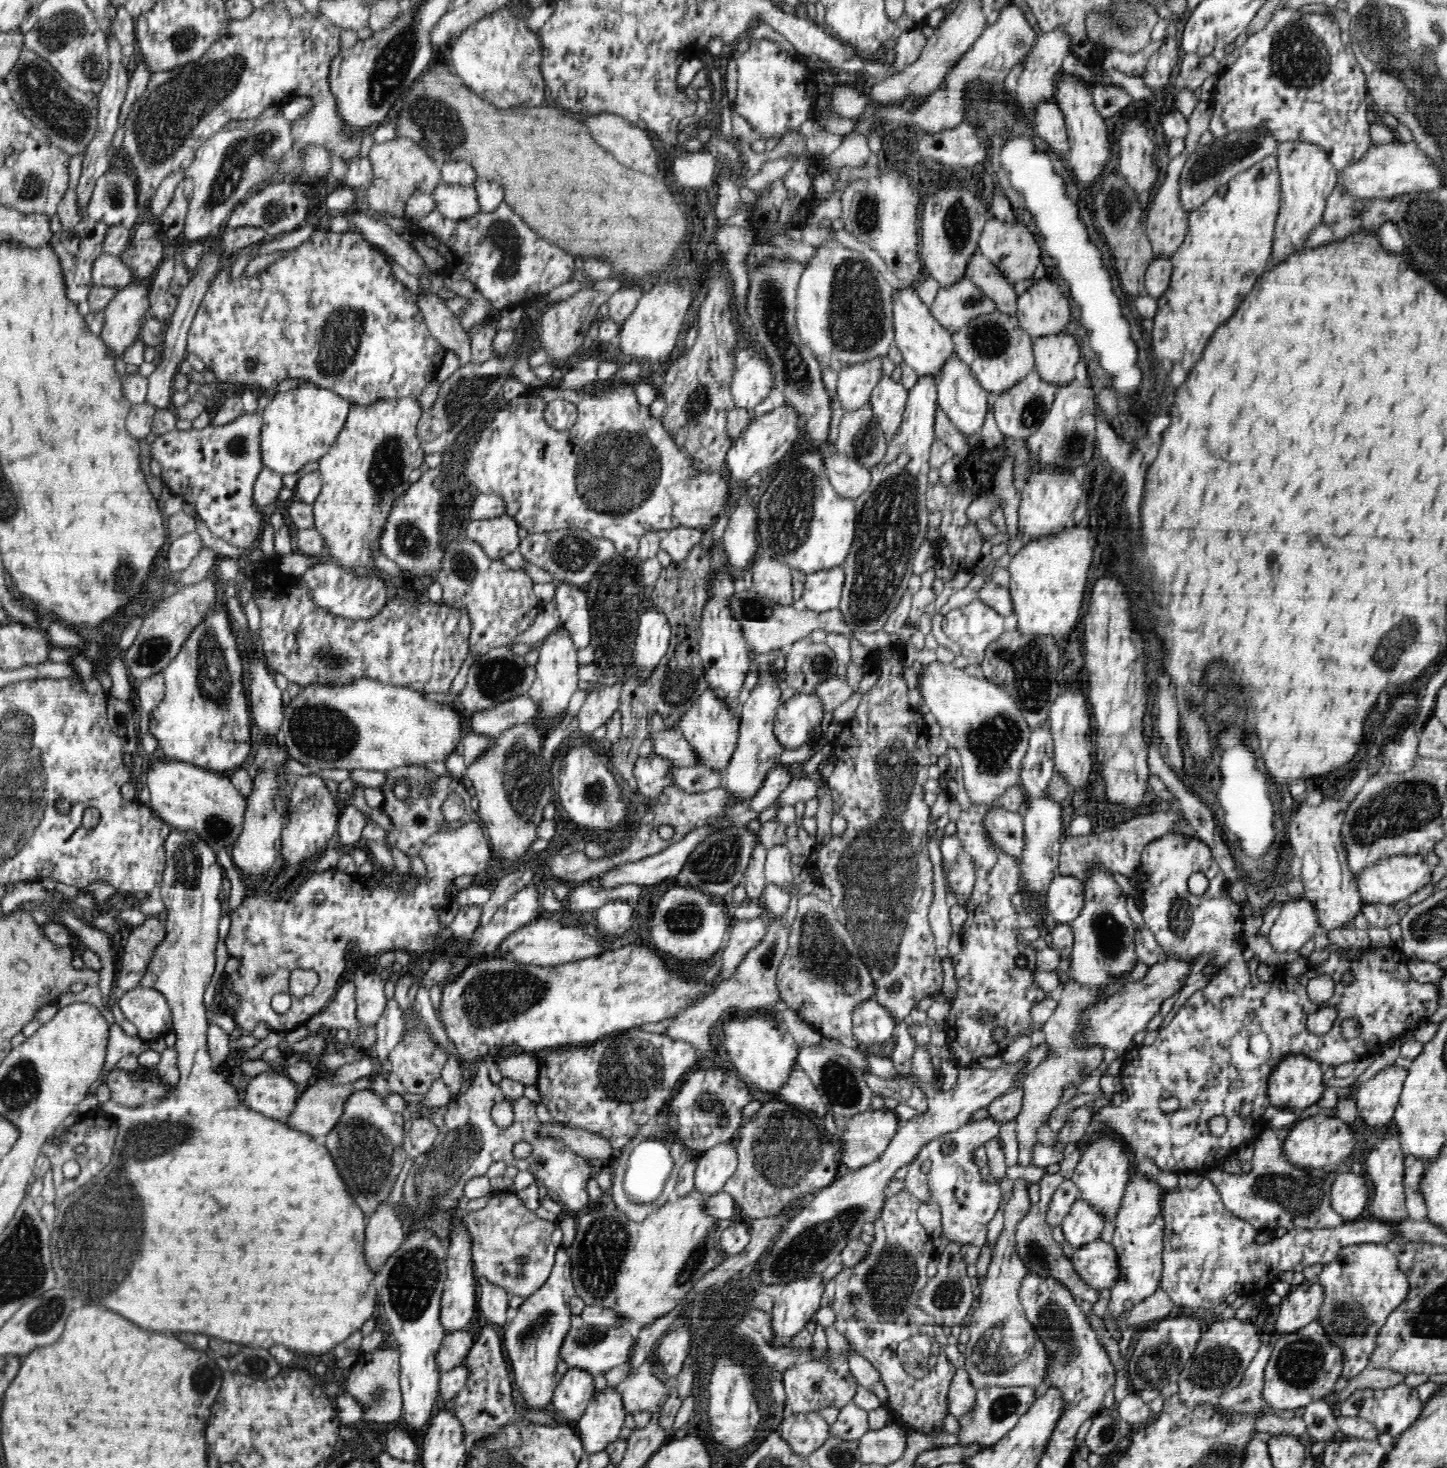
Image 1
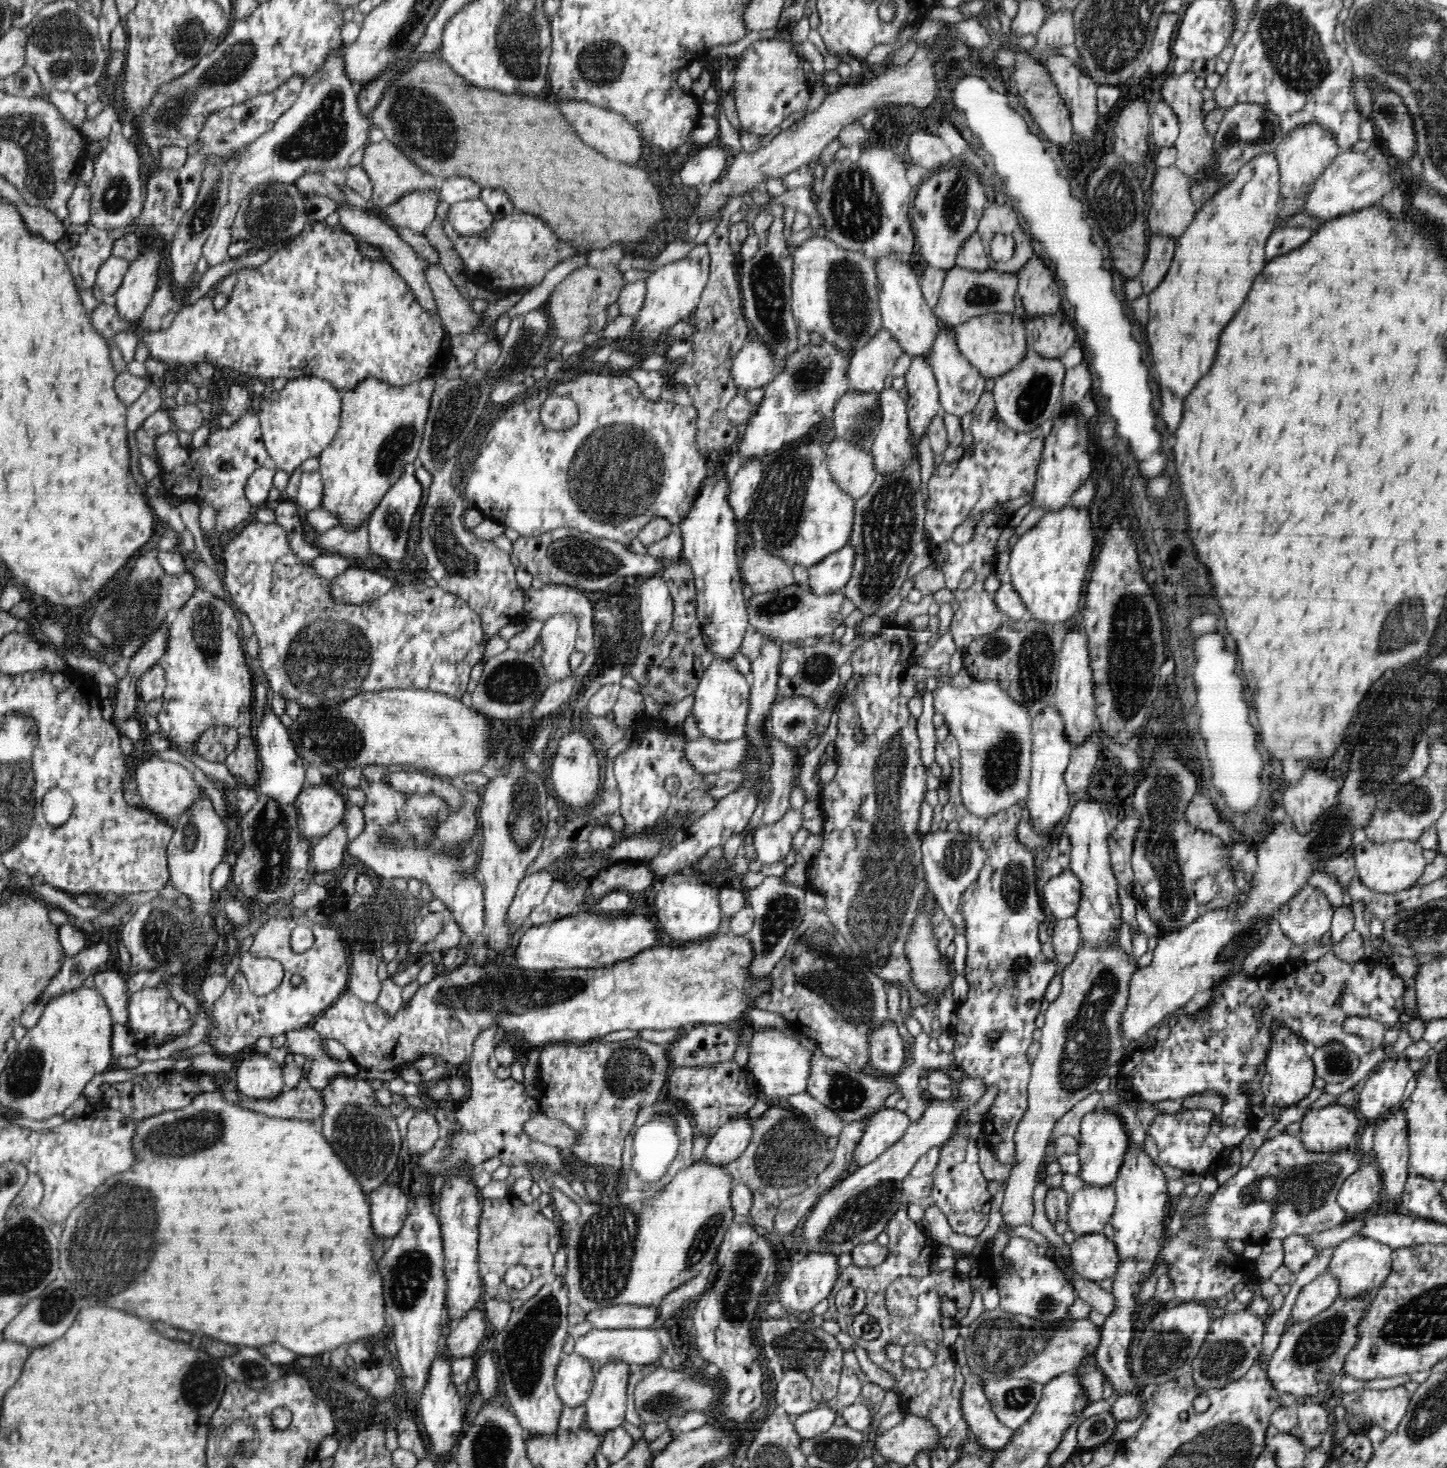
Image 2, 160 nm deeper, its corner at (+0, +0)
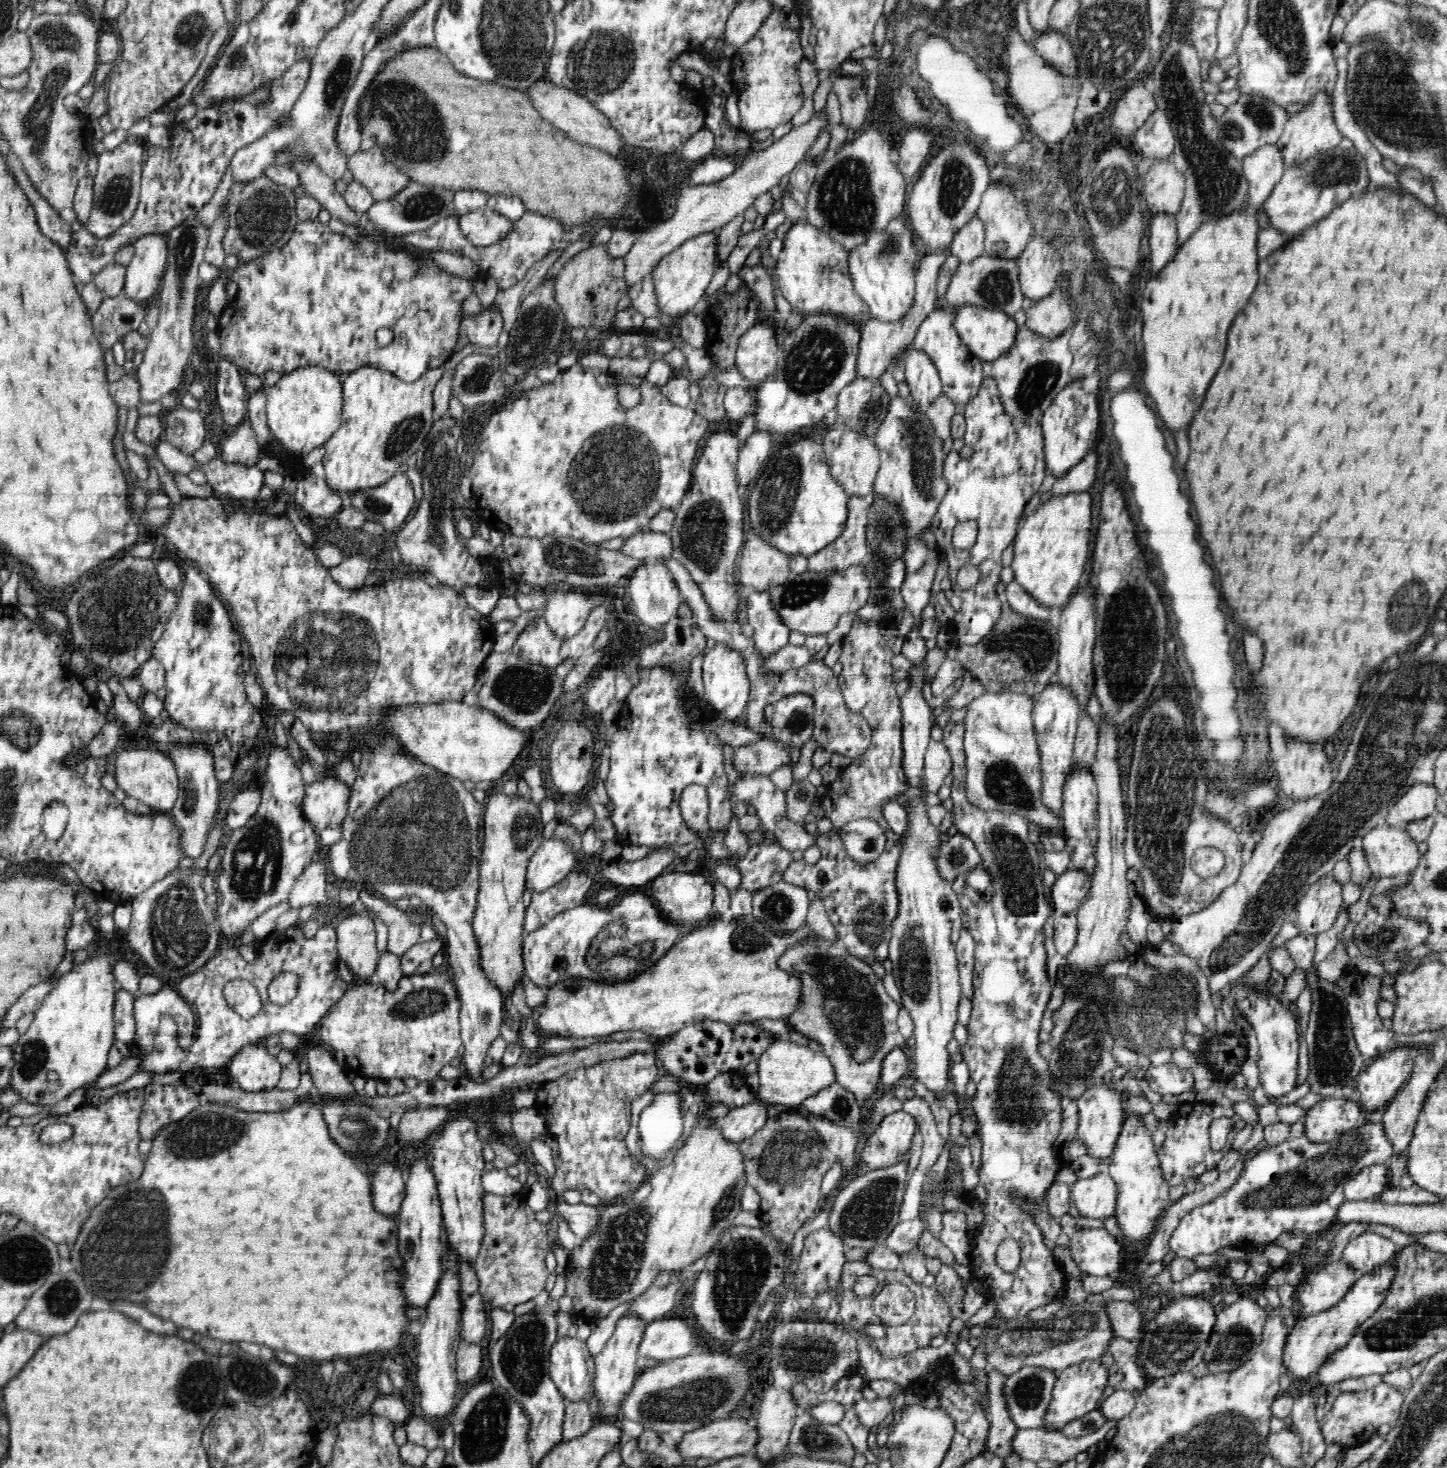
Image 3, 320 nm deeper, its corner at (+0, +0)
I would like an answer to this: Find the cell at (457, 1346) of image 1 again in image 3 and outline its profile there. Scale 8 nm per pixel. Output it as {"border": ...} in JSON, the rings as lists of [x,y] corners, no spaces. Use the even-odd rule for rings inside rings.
{"border":[[[479,1292],[471,1294],[470,1297],[462,1297],[461,1303],[461,1339],[473,1345],[478,1345],[480,1340],[486,1336],[490,1308],[483,1301]]]}

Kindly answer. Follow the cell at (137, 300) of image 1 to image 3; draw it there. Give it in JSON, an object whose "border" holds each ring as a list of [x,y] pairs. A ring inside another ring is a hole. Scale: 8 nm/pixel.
{"border":[[[152,233],[140,237],[133,244],[132,256],[125,264],[124,293],[139,303],[153,301],[164,276],[167,256],[166,235]]]}

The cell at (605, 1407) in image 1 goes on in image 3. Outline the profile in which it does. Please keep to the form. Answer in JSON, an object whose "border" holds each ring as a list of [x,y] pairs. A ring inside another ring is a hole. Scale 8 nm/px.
{"border":[[[625,1313],[616,1323],[615,1330],[606,1346],[593,1357],[595,1365],[595,1380],[593,1381],[593,1395],[595,1406],[594,1415],[600,1422],[608,1416],[618,1414],[619,1408],[622,1408],[622,1402],[632,1389],[632,1385],[637,1380],[640,1371],[636,1367],[636,1358],[638,1358],[638,1344],[640,1344],[641,1335],[644,1334],[646,1323],[642,1323],[634,1313]]]}

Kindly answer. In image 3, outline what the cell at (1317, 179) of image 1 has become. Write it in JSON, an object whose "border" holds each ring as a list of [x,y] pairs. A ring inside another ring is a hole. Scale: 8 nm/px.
{"border":[[[1320,93],[1306,108],[1289,116],[1276,145],[1282,153],[1284,166],[1292,168],[1294,165],[1302,165],[1304,161],[1311,159],[1315,154],[1326,154],[1338,147],[1342,137],[1335,123],[1333,97],[1328,97],[1326,93]]]}

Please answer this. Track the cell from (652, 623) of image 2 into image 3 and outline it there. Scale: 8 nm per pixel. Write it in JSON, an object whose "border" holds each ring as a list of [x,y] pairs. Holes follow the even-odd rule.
{"border":[[[661,559],[650,560],[635,568],[628,590],[630,590],[633,610],[642,624],[662,631],[663,626],[677,616],[682,596],[677,582],[674,581],[674,575],[670,575],[668,565]]]}

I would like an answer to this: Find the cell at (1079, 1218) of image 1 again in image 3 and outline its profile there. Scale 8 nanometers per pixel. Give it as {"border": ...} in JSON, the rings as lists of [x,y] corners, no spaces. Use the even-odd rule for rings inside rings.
{"border":[[[1108,1170],[1092,1178],[1076,1179],[1069,1187],[1080,1217],[1099,1218],[1104,1221],[1115,1216],[1117,1188]]]}

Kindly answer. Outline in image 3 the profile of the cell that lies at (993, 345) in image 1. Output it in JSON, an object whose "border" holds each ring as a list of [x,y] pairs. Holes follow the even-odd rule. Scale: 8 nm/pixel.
{"border":[[[964,305],[954,315],[960,340],[982,362],[995,361],[1014,344],[1017,327],[1012,315],[974,305]]]}

